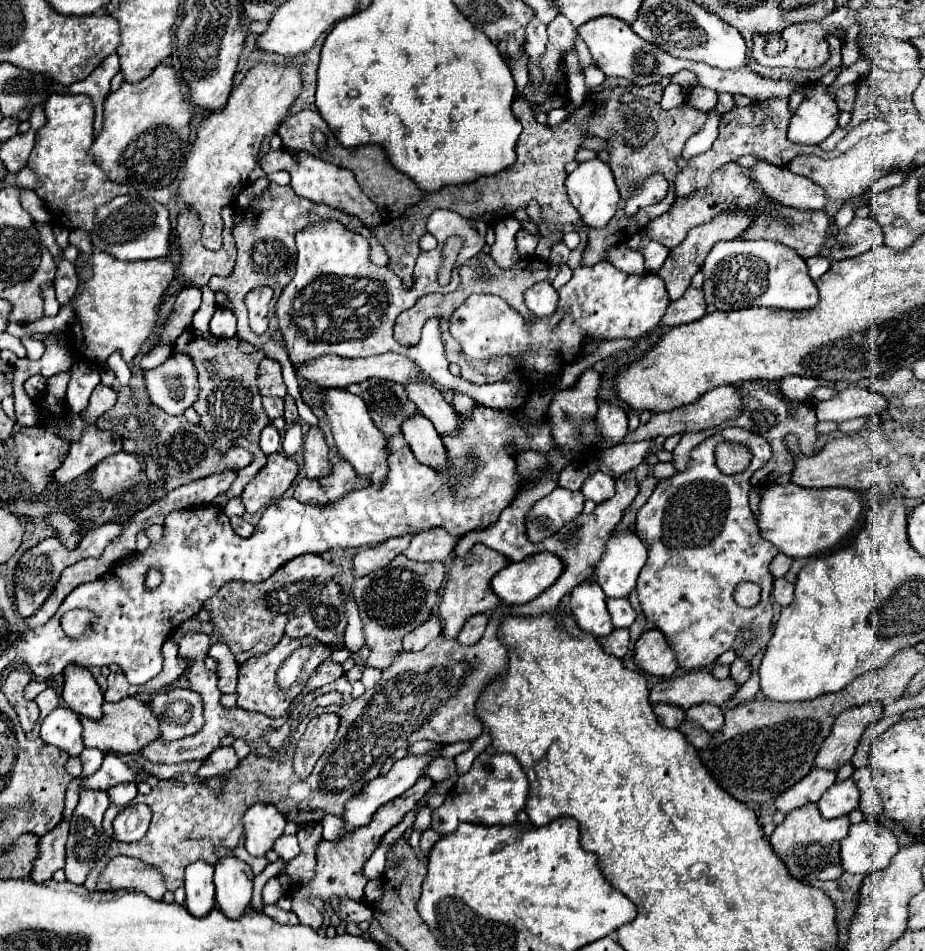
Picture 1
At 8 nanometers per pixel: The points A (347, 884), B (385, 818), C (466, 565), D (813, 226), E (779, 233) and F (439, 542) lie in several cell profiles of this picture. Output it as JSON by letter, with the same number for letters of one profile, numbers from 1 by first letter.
{"A":1,"B":1,"C":2,"D":3,"E":3,"F":4}

